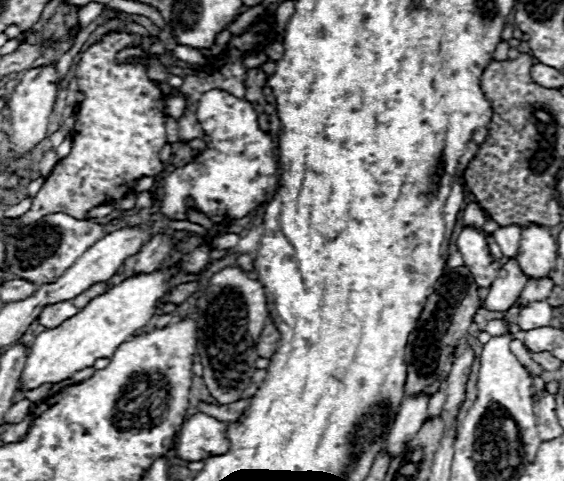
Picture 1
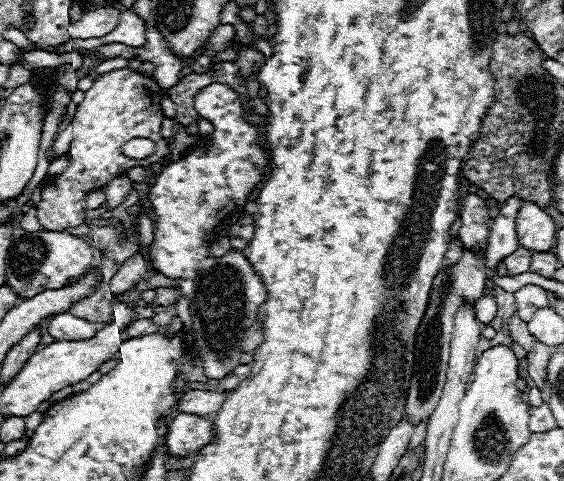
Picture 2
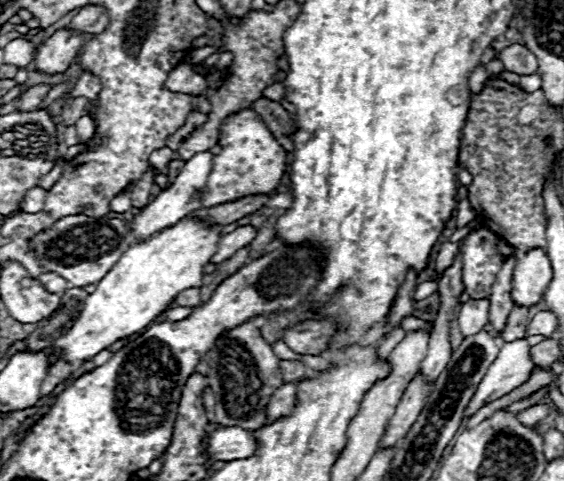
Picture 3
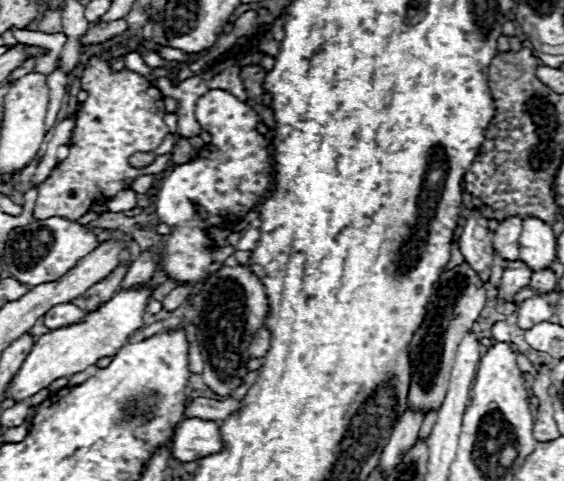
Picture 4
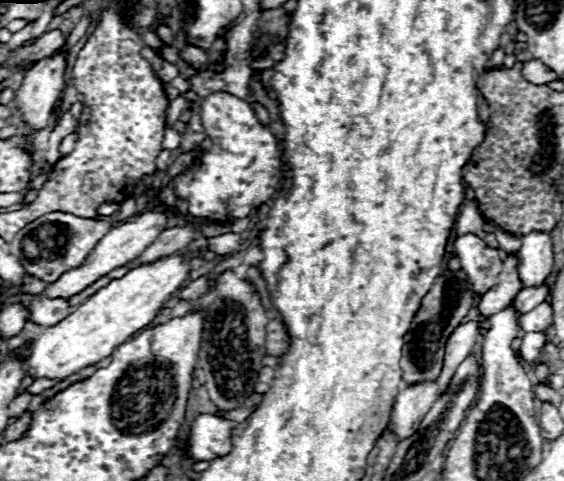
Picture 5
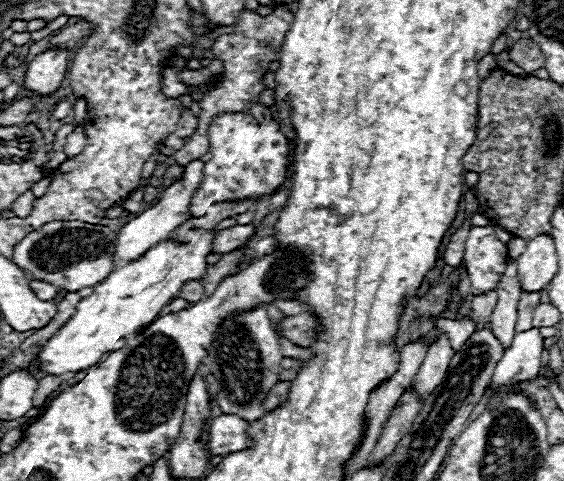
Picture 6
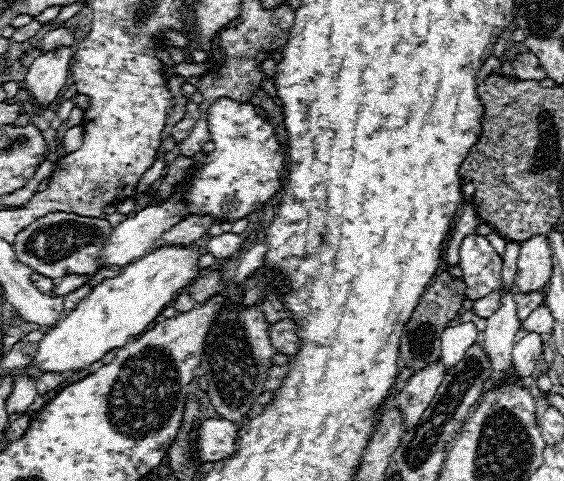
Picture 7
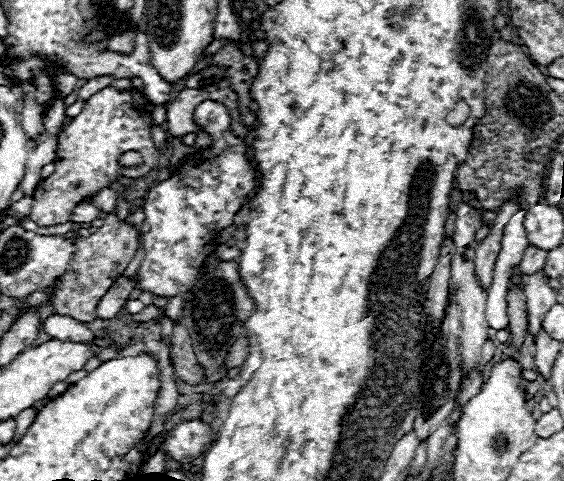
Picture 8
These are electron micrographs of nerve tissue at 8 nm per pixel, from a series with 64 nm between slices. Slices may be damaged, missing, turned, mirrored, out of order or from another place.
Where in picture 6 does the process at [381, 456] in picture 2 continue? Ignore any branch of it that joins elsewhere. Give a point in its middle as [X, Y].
[434, 369]

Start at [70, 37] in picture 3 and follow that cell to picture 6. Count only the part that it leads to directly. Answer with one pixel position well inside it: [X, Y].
[46, 72]

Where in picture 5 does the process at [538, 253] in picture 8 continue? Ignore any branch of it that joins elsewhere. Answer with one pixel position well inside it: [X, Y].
[509, 284]

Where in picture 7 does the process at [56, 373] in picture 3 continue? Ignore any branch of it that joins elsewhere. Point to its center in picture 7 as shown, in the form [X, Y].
[48, 382]

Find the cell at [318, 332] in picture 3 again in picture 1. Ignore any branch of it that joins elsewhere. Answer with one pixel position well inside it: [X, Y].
[267, 345]

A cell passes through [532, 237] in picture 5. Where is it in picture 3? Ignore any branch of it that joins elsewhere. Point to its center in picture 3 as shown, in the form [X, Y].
[533, 274]

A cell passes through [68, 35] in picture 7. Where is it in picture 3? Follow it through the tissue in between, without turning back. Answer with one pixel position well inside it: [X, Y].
[93, 19]

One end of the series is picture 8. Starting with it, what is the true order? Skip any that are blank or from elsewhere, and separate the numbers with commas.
8, 2, 4, 1, 5, 7, 6, 3

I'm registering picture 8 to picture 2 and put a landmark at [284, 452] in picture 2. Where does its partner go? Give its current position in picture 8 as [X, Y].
[294, 456]

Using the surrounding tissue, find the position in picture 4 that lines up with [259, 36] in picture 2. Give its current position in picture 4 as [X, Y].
[261, 45]

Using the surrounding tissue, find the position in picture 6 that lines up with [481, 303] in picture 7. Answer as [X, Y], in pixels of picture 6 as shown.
[486, 296]

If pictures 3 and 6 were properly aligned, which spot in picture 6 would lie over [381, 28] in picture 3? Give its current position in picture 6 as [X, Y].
[386, 21]

